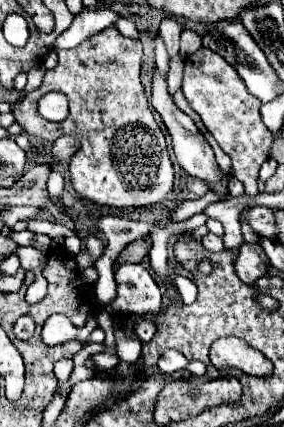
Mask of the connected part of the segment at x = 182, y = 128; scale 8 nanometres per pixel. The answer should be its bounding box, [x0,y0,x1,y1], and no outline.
[151,68,227,196]

